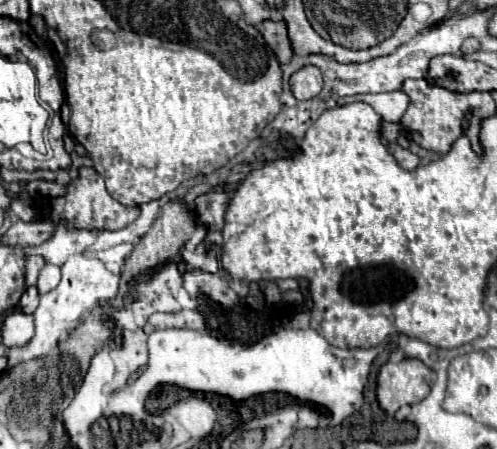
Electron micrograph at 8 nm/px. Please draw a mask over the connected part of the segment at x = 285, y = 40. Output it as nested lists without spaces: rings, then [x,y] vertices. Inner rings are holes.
[[[263,20],[257,30],[263,34],[265,42],[273,48],[273,52],[277,54],[279,62],[281,64],[289,64],[289,60],[293,58],[293,46],[291,46],[291,40],[289,40],[289,34],[287,34],[287,24],[281,20],[281,22],[273,22],[273,20]]]

